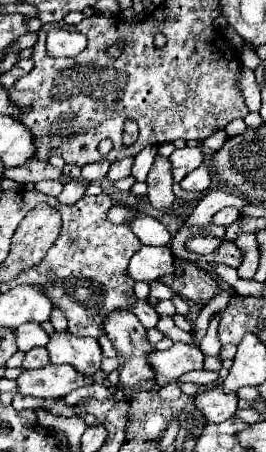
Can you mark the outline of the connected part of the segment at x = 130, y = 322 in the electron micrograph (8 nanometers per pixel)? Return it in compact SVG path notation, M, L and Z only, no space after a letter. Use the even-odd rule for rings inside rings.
M113 312L113 316L107 316L105 332L119 356L125 358L121 370L125 390L135 388L139 380L155 380L155 370L149 368L147 360L155 352L155 346L147 342L147 332L133 312Z

